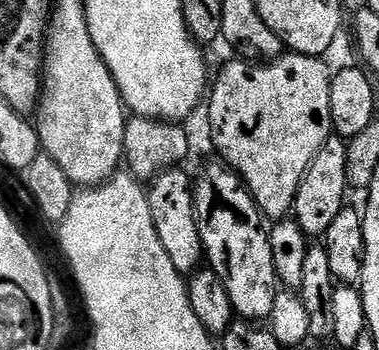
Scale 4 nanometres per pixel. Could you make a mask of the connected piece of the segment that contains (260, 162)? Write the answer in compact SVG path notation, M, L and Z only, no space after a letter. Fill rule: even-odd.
M285 53L277 62L267 64L253 64L247 60L235 60L220 75L216 78L216 83L211 83L210 97L207 99L206 107L208 106L208 126L212 129L212 142L216 145L216 150L224 165L231 170L236 171L238 177L244 181L244 185L248 187L252 194L252 199L255 200L256 206L260 210L261 215L265 219L284 220L293 213L296 205L296 193L302 184L302 180L306 176L308 166L314 160L314 156L318 156L318 152L328 142L328 139L333 137L332 117L330 116L330 84L332 83L333 71L328 70L328 66L324 63L325 59L320 56L311 54L293 54Z

